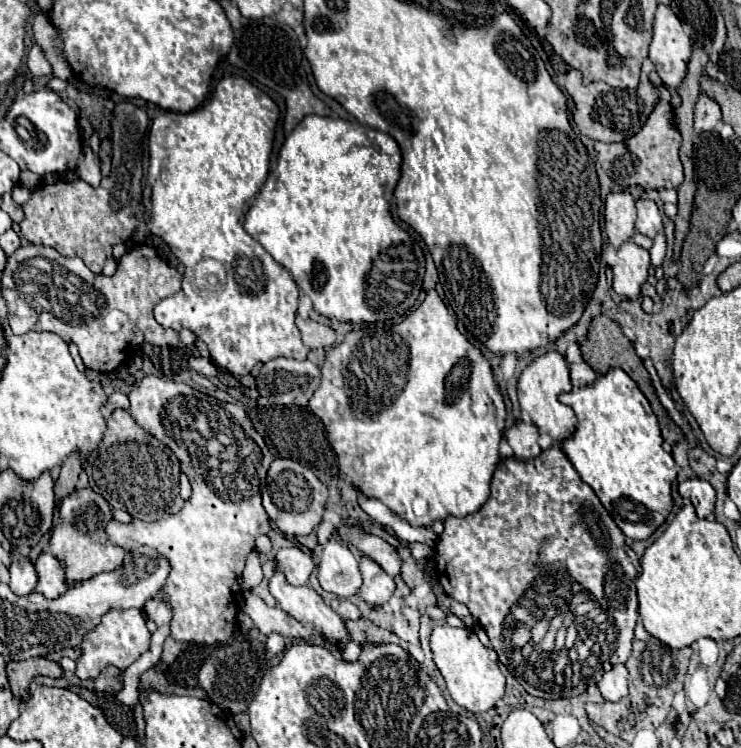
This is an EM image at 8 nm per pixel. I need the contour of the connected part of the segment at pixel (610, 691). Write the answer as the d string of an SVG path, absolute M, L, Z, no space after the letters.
M615 665L611 671L603 673L597 687L605 701L623 699L629 693L629 673L627 673L625 665Z

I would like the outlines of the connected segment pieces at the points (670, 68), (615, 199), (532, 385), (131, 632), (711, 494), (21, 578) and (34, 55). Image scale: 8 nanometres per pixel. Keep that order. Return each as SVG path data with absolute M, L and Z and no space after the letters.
M659 5L653 23L649 59L653 61L657 75L661 77L665 87L677 89L683 83L691 51L693 41L683 31L683 25L677 15L669 7Z
M627 191L609 193L605 199L605 233L609 243L619 249L635 235L635 199Z
M549 351L543 357L537 357L519 377L517 385L517 395L519 395L519 405L523 415L529 415L533 425L549 435L555 445L561 445L565 439L569 439L577 427L577 417L571 407L559 403L559 395L571 391L571 381L569 381L569 367L563 355Z
M127 609L127 611L109 611L103 617L103 623L91 631L83 643L81 643L81 657L77 659L77 671L75 675L79 679L95 679L101 669L107 665L115 665L119 669L127 669L141 653L149 649L151 633L147 631L145 617L141 609Z
M687 479L683 483L679 483L679 493L685 501L691 501L697 509L699 517L709 517L713 513L713 505L715 505L715 489L711 483L703 481L703 479Z
M13 549L9 571L11 571L9 587L15 595L29 595L35 591L35 585L37 585L35 567L27 557L21 557L17 549Z
M33 45L29 51L29 69L33 75L51 75L53 67L45 59L45 51L39 45Z

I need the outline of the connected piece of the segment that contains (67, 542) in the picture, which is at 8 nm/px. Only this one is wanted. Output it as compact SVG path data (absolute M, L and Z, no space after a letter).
M89 487L79 489L65 497L59 505L59 521L51 529L51 541L49 549L51 553L65 563L65 581L75 585L83 583L103 571L113 571L123 565L125 551L121 547L115 547L113 543L107 543L105 525L113 519L109 503L91 491Z

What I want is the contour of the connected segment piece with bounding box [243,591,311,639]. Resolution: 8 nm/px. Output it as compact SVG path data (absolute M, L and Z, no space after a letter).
M253 591L243 593L243 611L253 619L255 627L265 633L279 633L283 637L291 639L309 639L311 631L307 631L297 619L287 615L281 607L269 607L261 597L257 597Z

